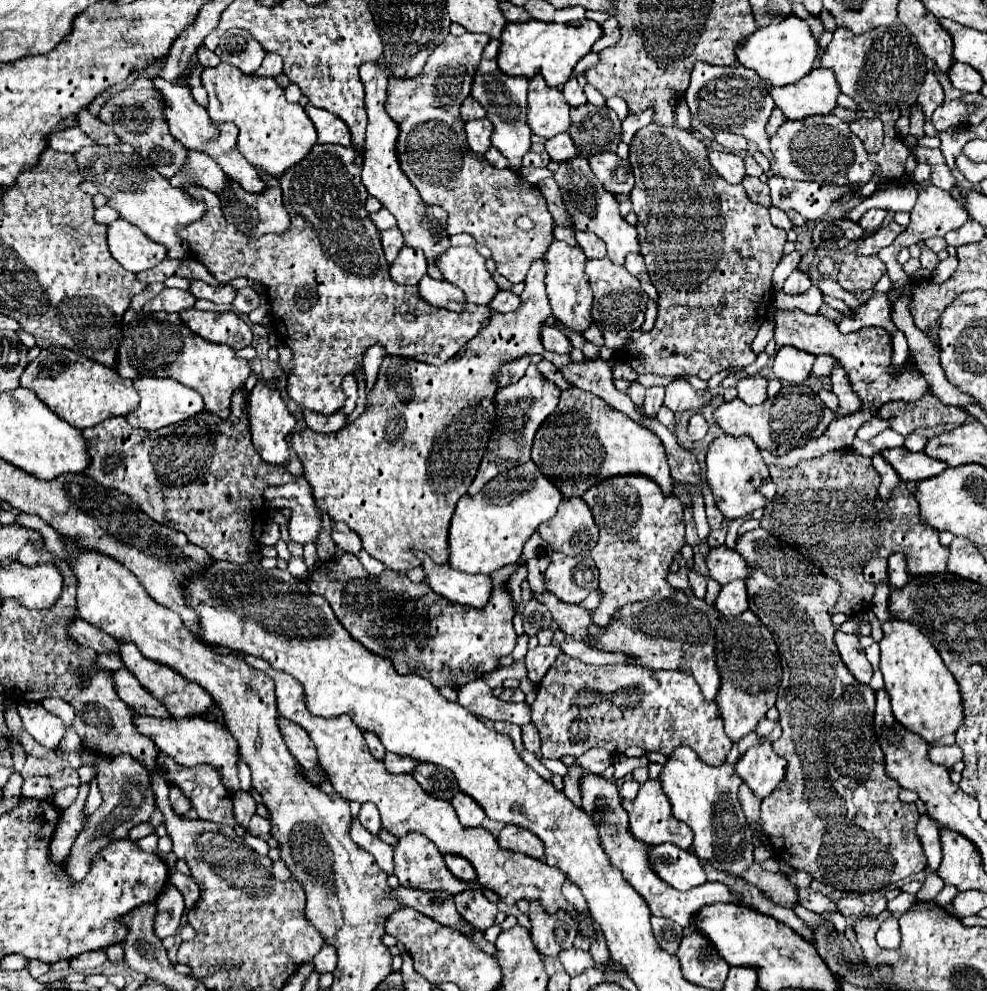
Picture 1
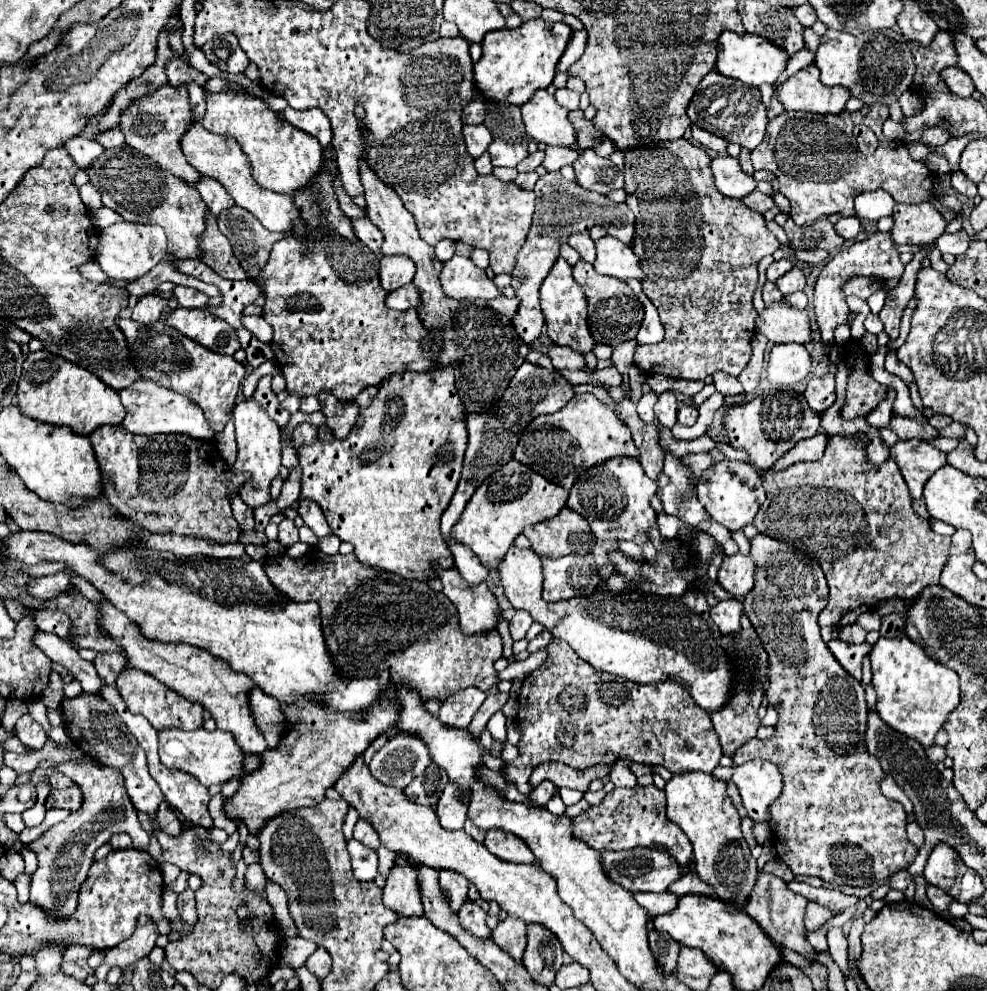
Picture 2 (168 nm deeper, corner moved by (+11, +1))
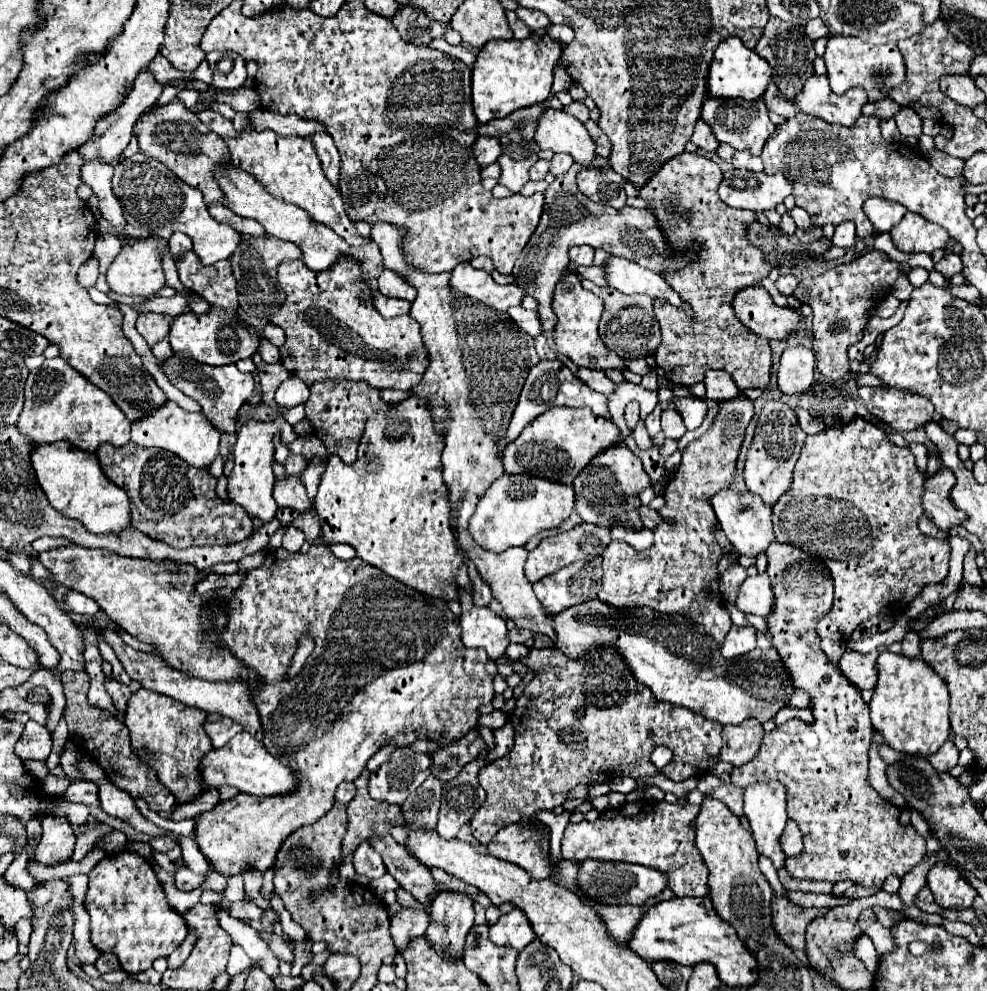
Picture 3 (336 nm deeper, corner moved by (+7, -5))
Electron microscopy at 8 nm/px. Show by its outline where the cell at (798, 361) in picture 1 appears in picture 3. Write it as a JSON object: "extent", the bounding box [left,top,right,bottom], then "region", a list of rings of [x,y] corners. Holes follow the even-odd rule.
{"extent":[777,346,815,394],"region":[[[789,346],[781,354],[777,386],[785,394],[803,394],[813,384],[815,354],[805,346]]]}

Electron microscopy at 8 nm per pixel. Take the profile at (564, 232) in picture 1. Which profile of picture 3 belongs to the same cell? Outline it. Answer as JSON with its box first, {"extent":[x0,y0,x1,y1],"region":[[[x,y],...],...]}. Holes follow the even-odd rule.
{"extent":[569,264,607,286],"region":[[[569,264],[569,270],[571,272],[577,272],[581,278],[587,278],[587,280],[591,280],[591,282],[595,282],[595,284],[599,284],[599,286],[605,286],[607,282],[605,282],[605,278],[603,278],[603,270],[599,268],[599,266],[589,266],[589,268],[583,268],[583,266],[577,266],[577,264]]]}

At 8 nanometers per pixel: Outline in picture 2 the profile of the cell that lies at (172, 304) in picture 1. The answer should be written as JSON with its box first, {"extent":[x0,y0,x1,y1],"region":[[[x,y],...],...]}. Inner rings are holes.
{"extent":[131,296,165,324],"region":[[[141,296],[137,306],[133,308],[133,314],[131,314],[131,320],[139,322],[139,324],[155,324],[165,308],[165,300],[159,298],[159,296]]]}

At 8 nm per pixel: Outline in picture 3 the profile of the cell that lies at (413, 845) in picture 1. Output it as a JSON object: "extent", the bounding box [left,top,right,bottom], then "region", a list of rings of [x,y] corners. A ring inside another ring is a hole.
{"extent":[391,906,429,950],"region":[[[403,906],[391,916],[391,936],[395,938],[397,950],[401,950],[411,938],[425,934],[429,914],[425,910],[413,910]]]}

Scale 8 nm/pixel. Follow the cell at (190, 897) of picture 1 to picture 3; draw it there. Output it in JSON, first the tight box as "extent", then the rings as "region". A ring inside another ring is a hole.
{"extent":[167,928,197,968],"region":[[[189,928],[189,934],[187,934],[187,938],[183,940],[183,944],[181,944],[175,952],[169,954],[169,958],[167,958],[167,960],[169,960],[169,968],[177,968],[177,966],[181,966],[181,964],[185,962],[185,958],[189,956],[195,940],[197,940],[197,934],[195,934],[193,928]]]}

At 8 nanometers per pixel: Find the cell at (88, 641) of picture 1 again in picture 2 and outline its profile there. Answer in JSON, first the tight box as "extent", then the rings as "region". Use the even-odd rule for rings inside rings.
{"extent":[93,652,125,686],"region":[[[101,652],[101,654],[97,654],[97,658],[95,658],[93,664],[95,664],[99,676],[103,678],[103,682],[109,684],[109,686],[115,686],[117,676],[125,670],[125,658],[119,656],[119,654]]]}

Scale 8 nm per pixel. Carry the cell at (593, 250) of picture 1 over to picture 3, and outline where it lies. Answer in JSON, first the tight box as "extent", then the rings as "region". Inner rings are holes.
{"extent":[569,246,593,266],"region":[[[573,246],[571,250],[569,250],[569,256],[571,256],[571,260],[575,262],[575,264],[581,264],[581,266],[591,266],[593,264],[593,248],[591,246]]]}

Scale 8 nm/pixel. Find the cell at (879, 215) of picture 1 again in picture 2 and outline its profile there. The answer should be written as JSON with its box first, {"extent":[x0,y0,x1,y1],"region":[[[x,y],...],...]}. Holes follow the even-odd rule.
{"extent":[835,218,861,240],"region":[[[841,218],[835,224],[835,232],[845,240],[855,240],[857,234],[861,232],[861,222],[859,218]]]}

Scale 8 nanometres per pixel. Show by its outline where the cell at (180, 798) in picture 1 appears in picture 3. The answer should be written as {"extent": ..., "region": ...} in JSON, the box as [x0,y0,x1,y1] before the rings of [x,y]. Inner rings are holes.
{"extent":[151,836,181,860],"region":[[[153,836],[151,838],[151,848],[153,850],[159,850],[159,852],[165,852],[171,860],[177,860],[181,856],[181,846],[175,838],[171,836]]]}

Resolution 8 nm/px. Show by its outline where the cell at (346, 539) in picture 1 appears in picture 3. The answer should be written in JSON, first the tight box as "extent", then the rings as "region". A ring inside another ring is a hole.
{"extent":[275,476,313,512],"region":[[[287,476],[285,480],[277,480],[275,484],[275,500],[283,508],[293,508],[297,512],[313,510],[313,504],[305,492],[305,486],[295,476]]]}

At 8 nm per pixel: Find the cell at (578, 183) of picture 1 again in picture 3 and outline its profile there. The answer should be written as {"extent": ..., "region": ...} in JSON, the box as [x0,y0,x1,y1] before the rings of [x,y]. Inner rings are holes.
{"extent":[605,256,683,306],"region":[[[607,256],[605,260],[605,280],[609,286],[617,288],[623,294],[647,294],[651,298],[661,298],[671,302],[673,306],[683,306],[683,300],[667,282],[657,274],[651,272],[627,258],[621,256]]]}

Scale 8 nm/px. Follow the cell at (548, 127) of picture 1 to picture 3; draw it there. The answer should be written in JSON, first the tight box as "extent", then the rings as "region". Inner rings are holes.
{"extent":[533,108,595,164],"region":[[[547,108],[537,120],[533,140],[541,146],[541,150],[571,154],[575,162],[589,164],[595,156],[595,142],[585,130],[585,126],[567,116],[563,110]]]}

